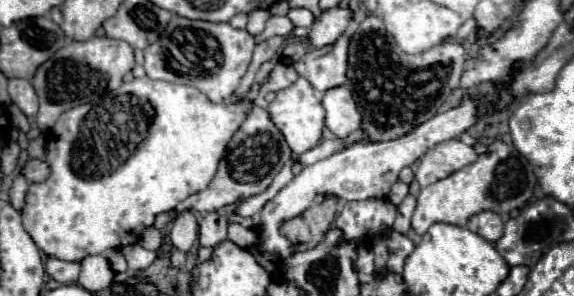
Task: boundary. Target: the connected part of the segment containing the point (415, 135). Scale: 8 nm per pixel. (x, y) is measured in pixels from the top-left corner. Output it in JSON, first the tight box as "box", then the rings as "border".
{"box":[261,96,475,260],"border":[[[467,96],[463,98],[461,106],[437,114],[431,120],[419,124],[409,134],[389,140],[389,142],[355,142],[353,146],[313,164],[301,170],[271,202],[267,202],[261,210],[261,222],[263,222],[263,244],[271,244],[271,254],[279,256],[281,260],[287,260],[295,246],[279,234],[279,224],[283,220],[289,220],[291,216],[299,216],[299,212],[305,212],[319,194],[335,194],[341,200],[367,200],[367,198],[387,198],[391,186],[397,182],[399,172],[405,166],[413,166],[427,150],[431,150],[435,144],[459,138],[465,130],[469,130],[475,124],[475,102]]]}

